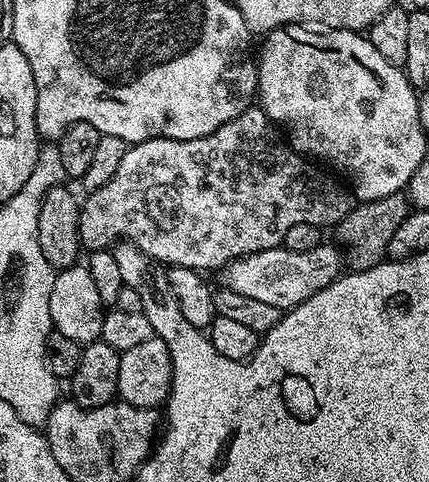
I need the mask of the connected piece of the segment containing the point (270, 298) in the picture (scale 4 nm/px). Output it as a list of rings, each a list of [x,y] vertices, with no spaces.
[[[324,242],[313,250],[289,250],[280,246],[237,258],[226,266],[226,287],[237,290],[237,294],[245,294],[245,298],[266,302],[272,310],[296,308],[301,302],[313,298],[317,290],[325,290],[325,286],[332,284],[344,271],[344,253],[332,244]]]

